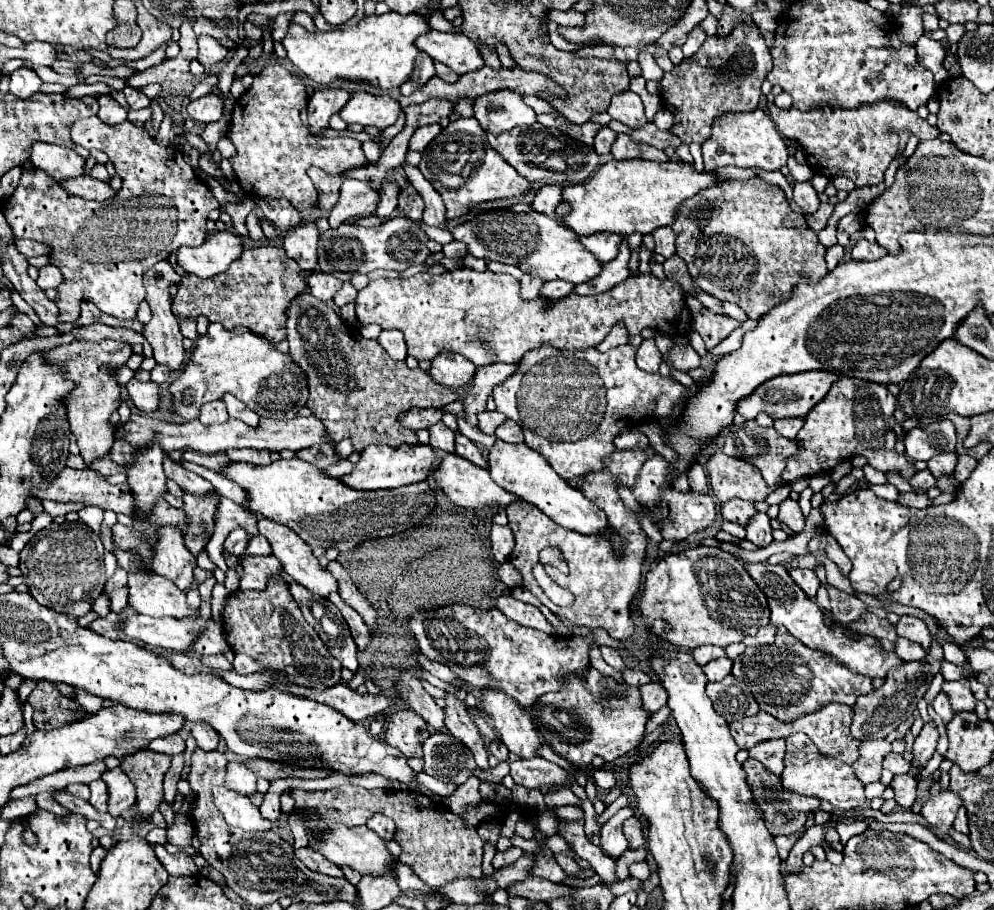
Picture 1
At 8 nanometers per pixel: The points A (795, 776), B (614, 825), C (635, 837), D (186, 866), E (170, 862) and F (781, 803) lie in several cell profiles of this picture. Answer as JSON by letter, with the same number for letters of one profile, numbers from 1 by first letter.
{"A":1,"B":2,"C":3,"D":4,"E":4,"F":5}

